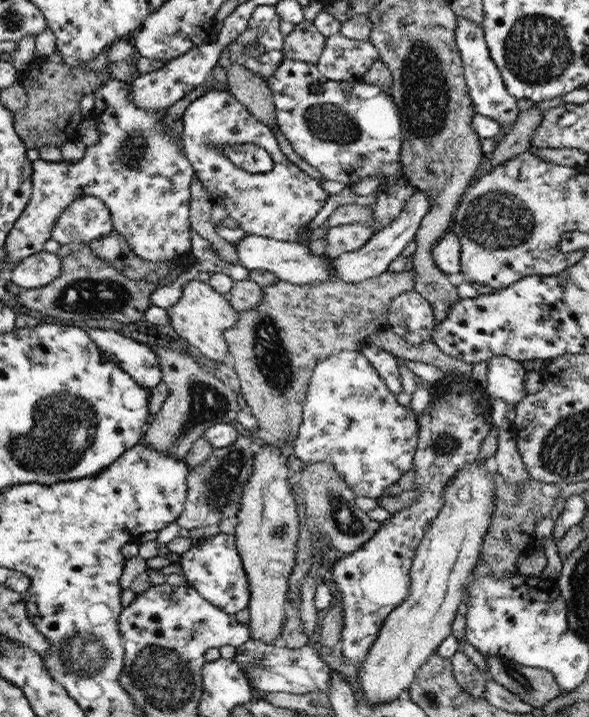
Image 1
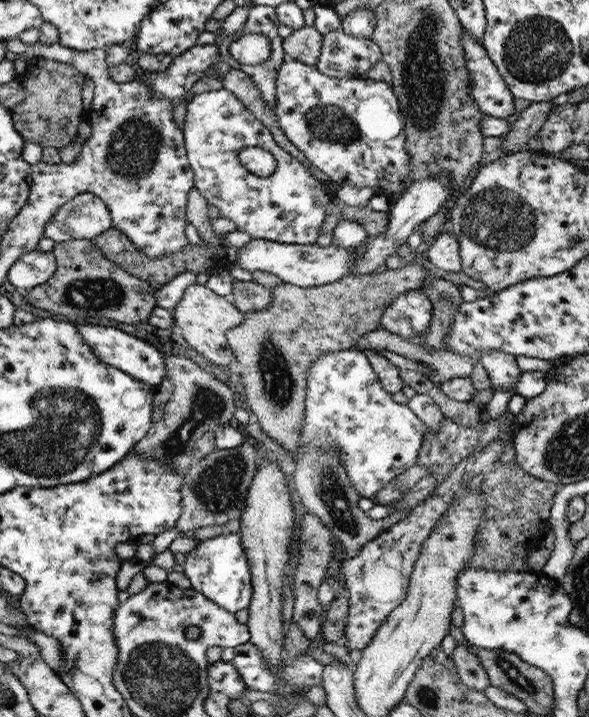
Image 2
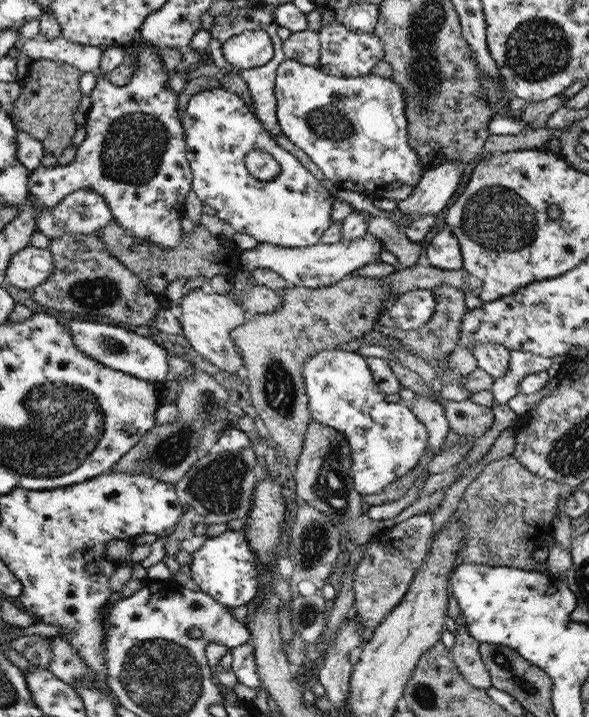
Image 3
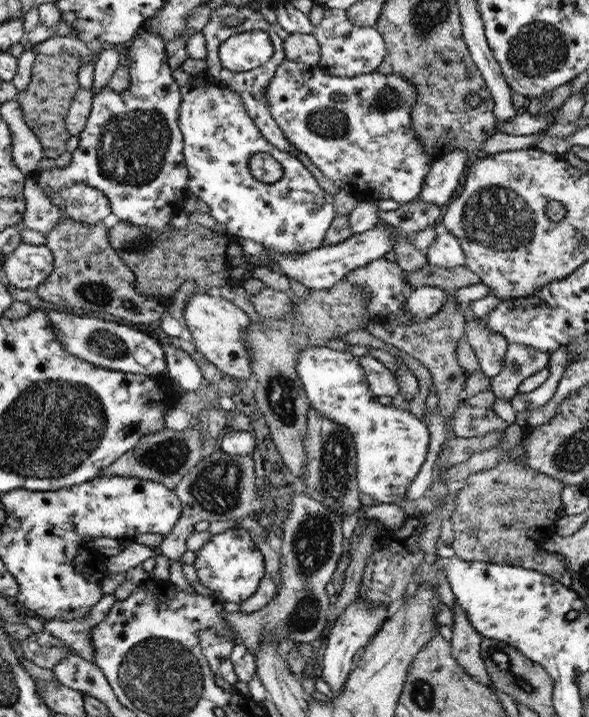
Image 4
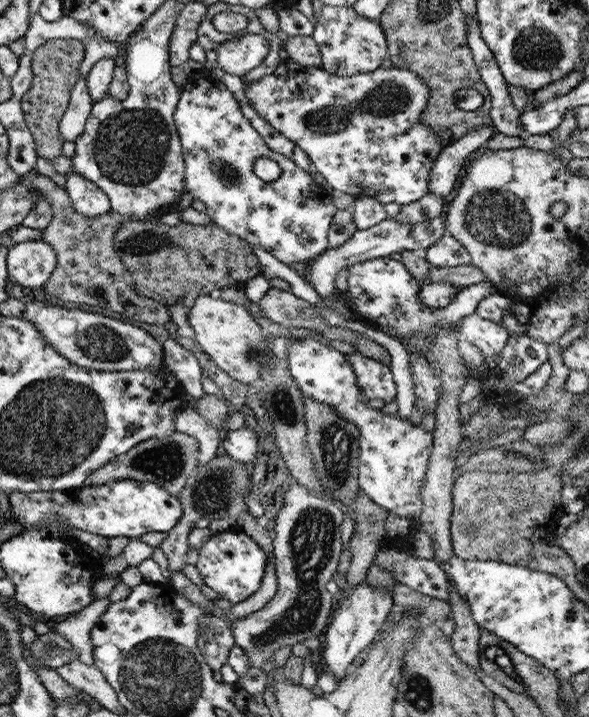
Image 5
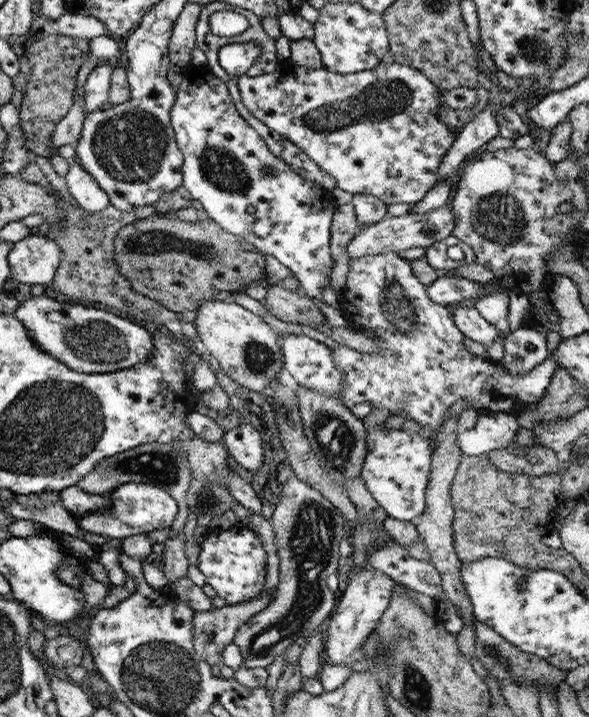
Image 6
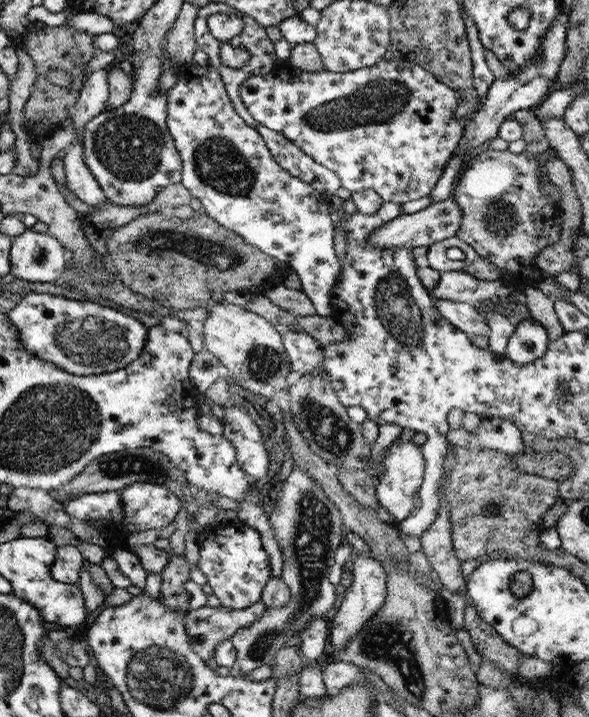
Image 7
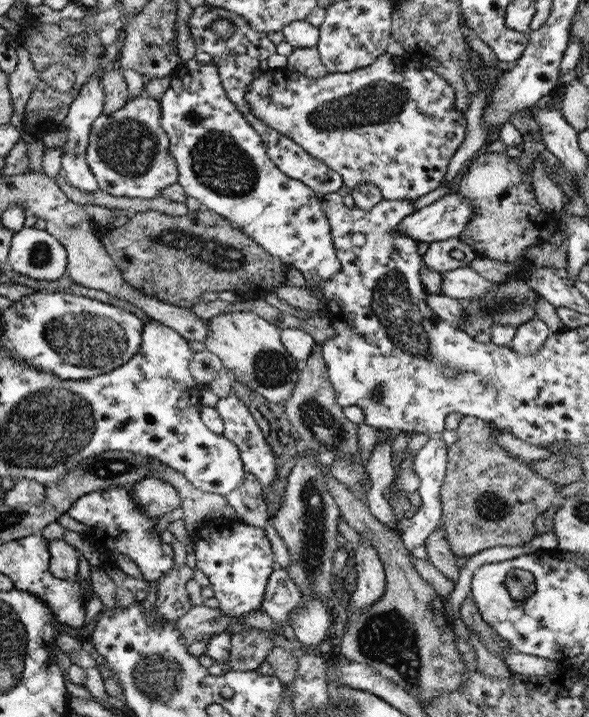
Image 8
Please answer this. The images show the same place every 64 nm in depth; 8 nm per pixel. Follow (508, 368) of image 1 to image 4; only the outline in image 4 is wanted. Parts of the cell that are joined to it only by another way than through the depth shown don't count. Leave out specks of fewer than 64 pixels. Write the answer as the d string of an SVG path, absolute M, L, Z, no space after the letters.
M471 316L465 321L464 339L478 357L479 370L486 376L495 377L502 370L509 345L505 336L487 328L480 317Z

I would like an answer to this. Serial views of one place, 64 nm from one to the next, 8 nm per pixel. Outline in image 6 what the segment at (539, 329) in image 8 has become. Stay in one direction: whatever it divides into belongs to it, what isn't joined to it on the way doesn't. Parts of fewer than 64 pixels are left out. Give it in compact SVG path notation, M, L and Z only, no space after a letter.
M520 326L504 341L504 356L500 360L510 374L526 374L549 356L547 337L533 328Z

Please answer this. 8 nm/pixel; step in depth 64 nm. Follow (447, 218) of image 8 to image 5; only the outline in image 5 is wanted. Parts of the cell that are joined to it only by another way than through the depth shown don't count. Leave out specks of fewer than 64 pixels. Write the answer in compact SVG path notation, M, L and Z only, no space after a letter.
M440 214L434 218L416 222L415 224L402 224L390 218L384 219L382 222L367 228L366 230L357 230L350 240L346 240L340 248L328 248L326 252L322 252L320 258L316 258L307 266L309 272L309 283L314 290L324 300L333 299L333 294L337 288L335 285L335 278L337 274L345 268L350 268L358 263L364 263L368 260L388 257L393 253L402 252L402 250L416 251L419 253L426 253L430 246L433 246L440 237L448 234L445 228L444 216Z

